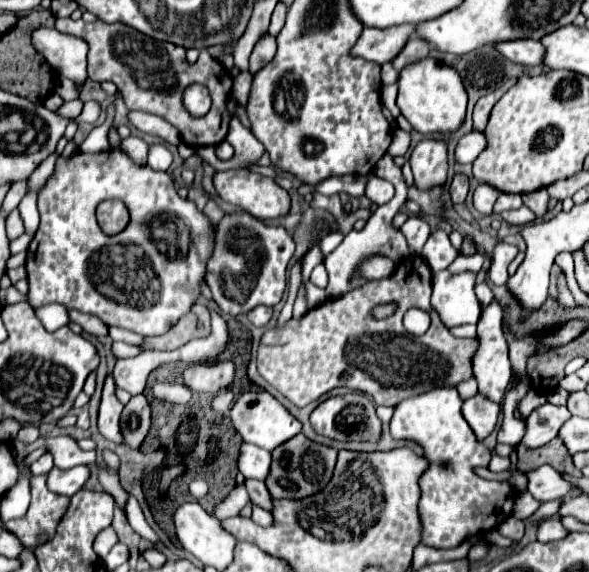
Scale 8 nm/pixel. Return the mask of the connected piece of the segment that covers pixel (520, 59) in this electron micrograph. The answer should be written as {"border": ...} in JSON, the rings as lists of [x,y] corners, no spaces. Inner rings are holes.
{"border":[[[516,39],[516,41],[504,41],[498,43],[496,49],[506,55],[506,59],[526,65],[526,67],[536,67],[536,65],[544,65],[542,63],[542,55],[546,53],[540,41],[534,39]]]}

